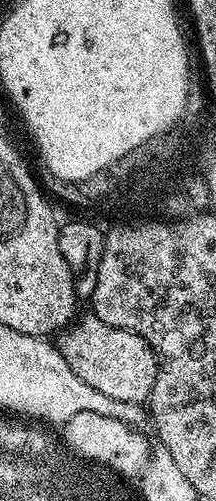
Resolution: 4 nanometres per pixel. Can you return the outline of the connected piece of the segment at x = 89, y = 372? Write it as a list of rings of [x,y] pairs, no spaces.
[[[94,314],[86,315],[80,315],[57,336],[59,355],[69,362],[69,370],[73,370],[81,382],[93,386],[93,390],[101,390],[101,394],[109,398],[117,398],[117,402],[142,405],[150,401],[159,373],[159,360],[149,342],[145,342],[145,338],[136,332],[101,322],[101,318]]]

